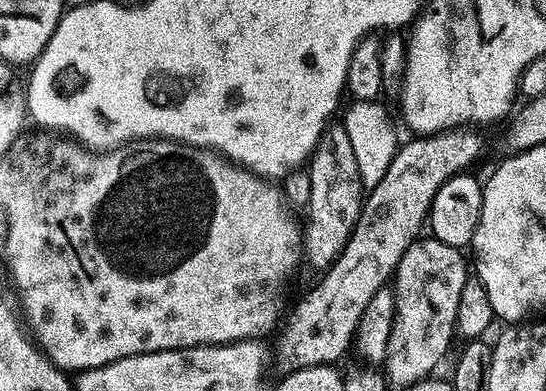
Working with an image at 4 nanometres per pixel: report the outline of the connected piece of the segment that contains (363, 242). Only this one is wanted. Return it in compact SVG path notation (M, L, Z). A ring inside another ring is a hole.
M454 127L441 133L419 135L411 139L415 141L408 145L400 144L396 148L393 163L389 163L389 171L385 171L381 183L373 187L375 201L369 202L360 211L359 222L356 223L355 230L350 230L342 252L320 276L324 277L307 294L304 292L300 296L300 303L290 310L291 318L283 329L283 357L288 361L288 366L303 369L307 365L330 365L338 362L338 357L350 345L352 347L356 329L369 301L392 280L401 255L405 255L407 248L424 232L429 221L431 204L439 188L455 174L470 170L470 165L482 155L483 141L473 130L471 127Z

